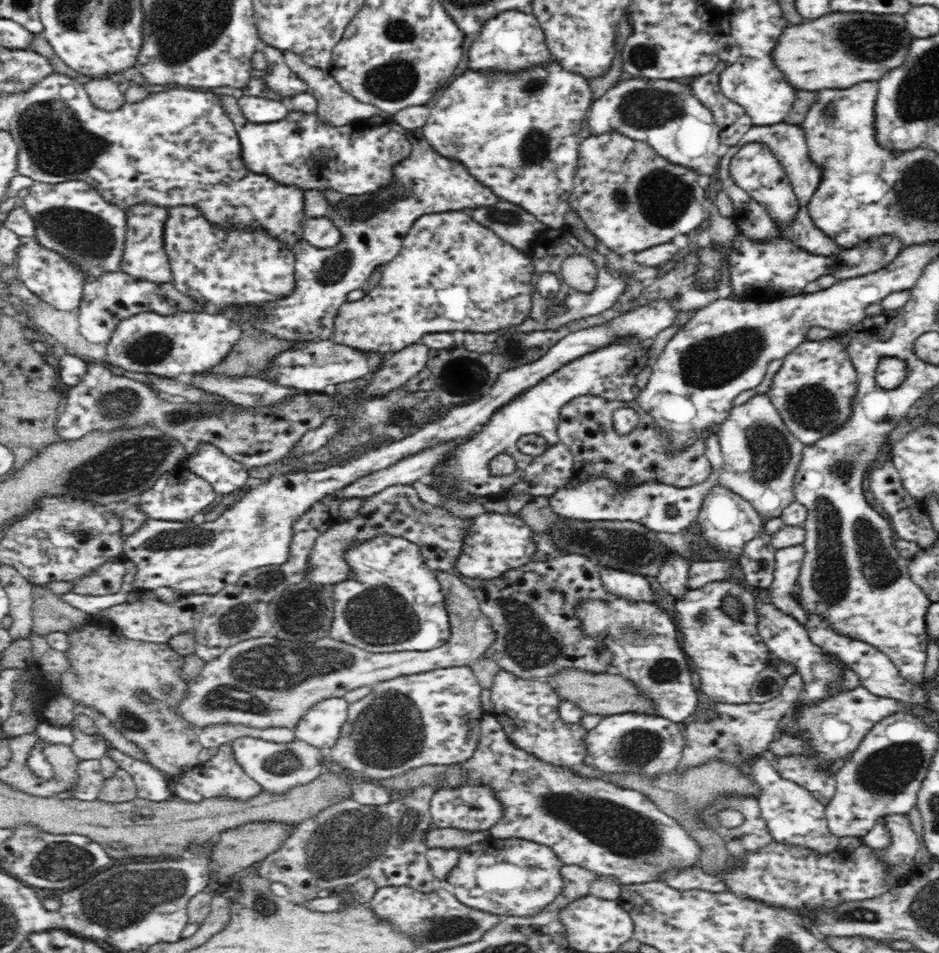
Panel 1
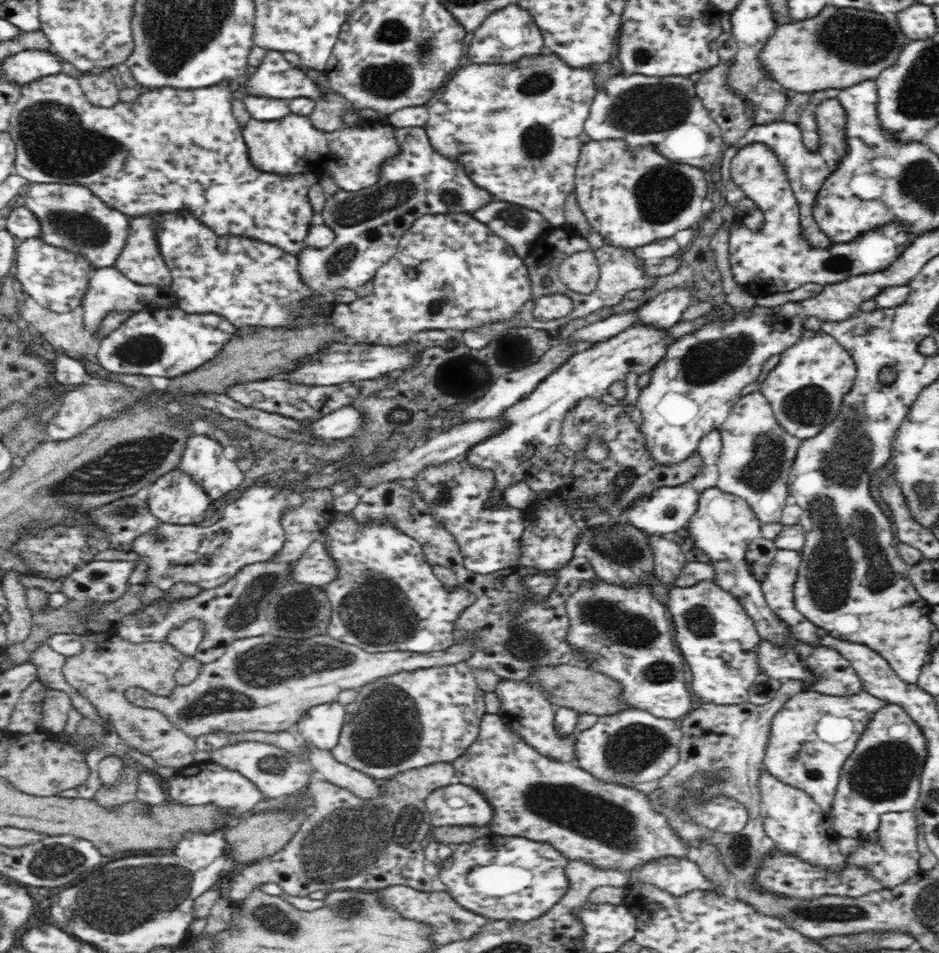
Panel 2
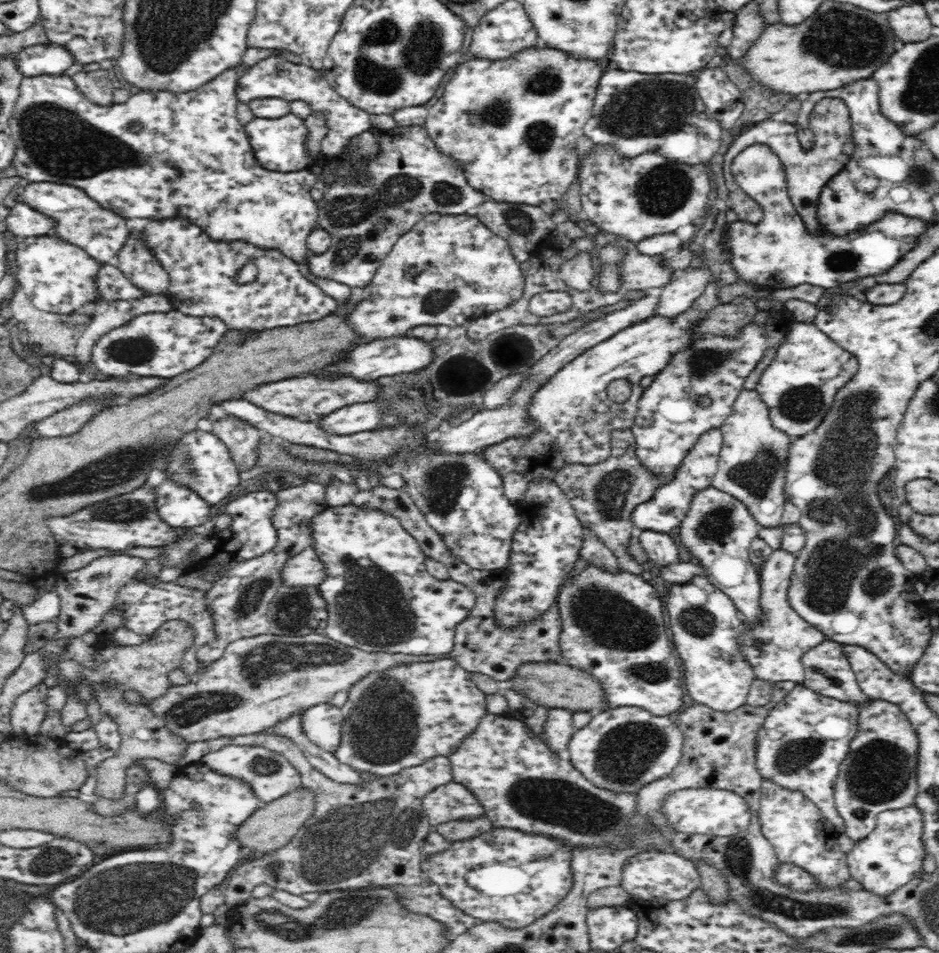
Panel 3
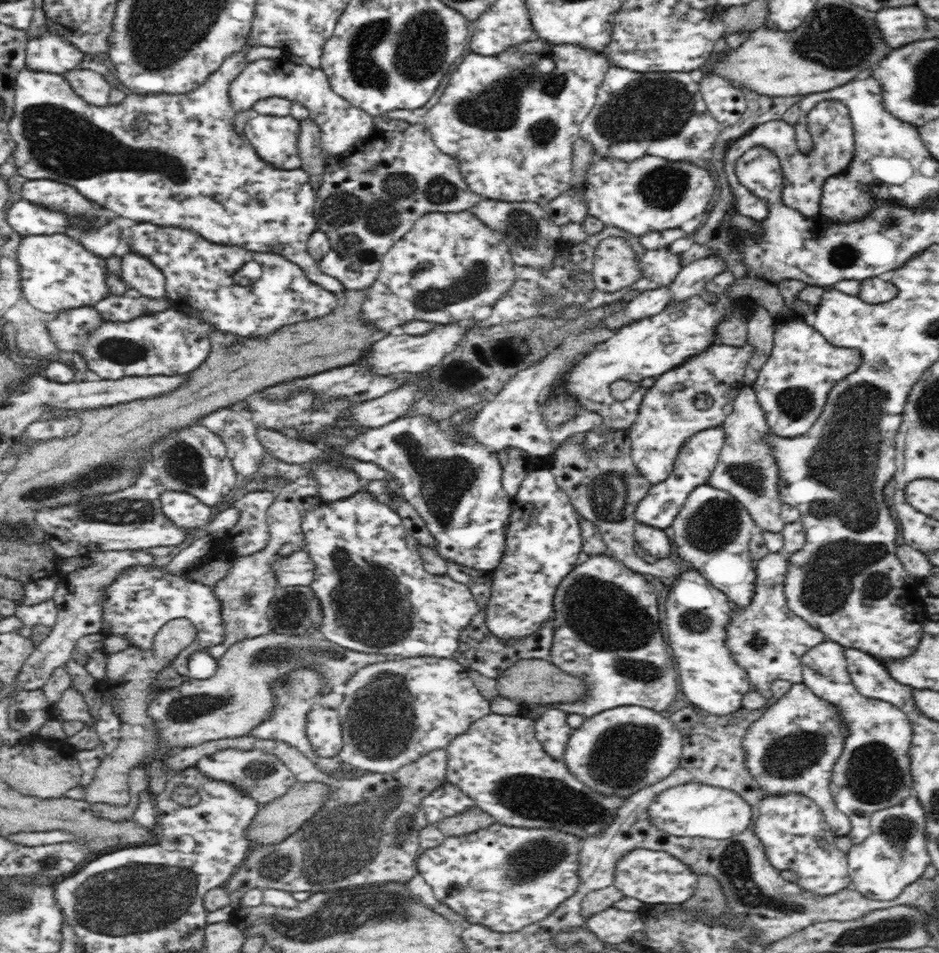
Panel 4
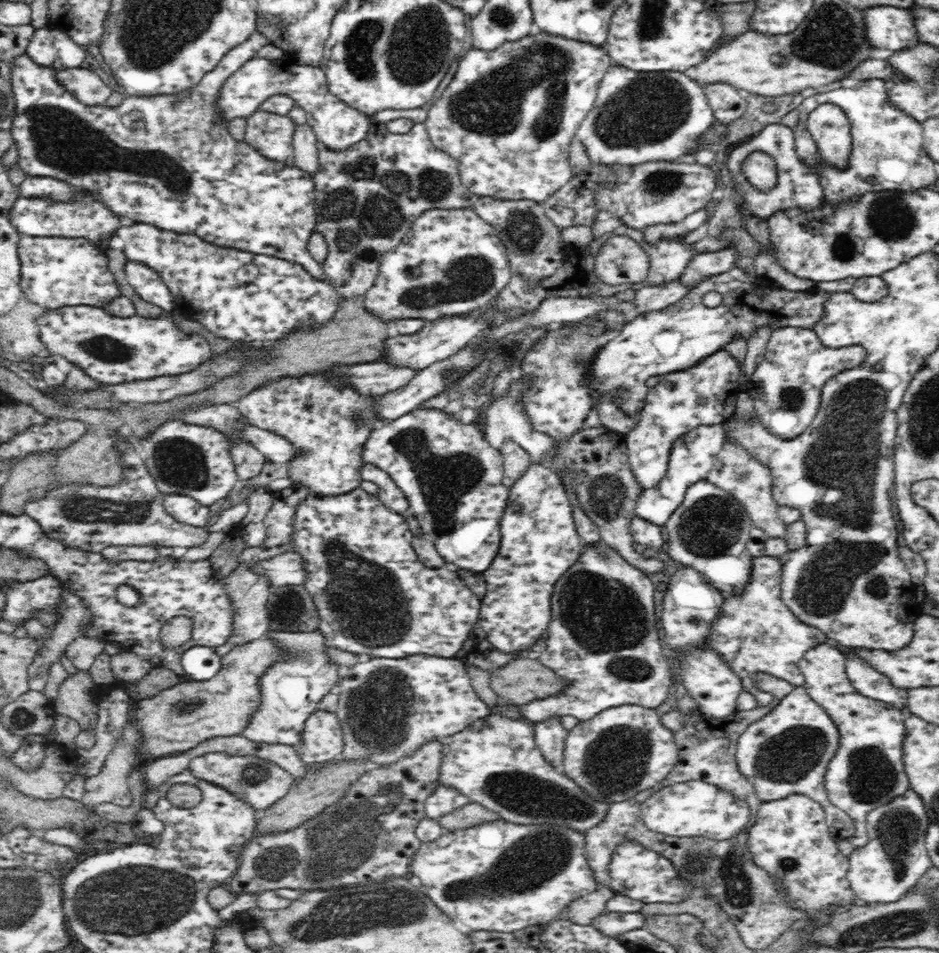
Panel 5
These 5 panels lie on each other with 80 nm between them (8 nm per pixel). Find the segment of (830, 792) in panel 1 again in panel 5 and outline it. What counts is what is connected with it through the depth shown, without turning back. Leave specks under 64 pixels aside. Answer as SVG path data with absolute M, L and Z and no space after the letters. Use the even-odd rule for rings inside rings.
M796 686L762 720L750 723L738 737L736 765L754 786L761 802L775 801L793 794L803 794L823 806L829 833L836 840L854 837L853 818L830 802L824 786L828 763L838 750L838 729L824 709L810 699L803 686Z

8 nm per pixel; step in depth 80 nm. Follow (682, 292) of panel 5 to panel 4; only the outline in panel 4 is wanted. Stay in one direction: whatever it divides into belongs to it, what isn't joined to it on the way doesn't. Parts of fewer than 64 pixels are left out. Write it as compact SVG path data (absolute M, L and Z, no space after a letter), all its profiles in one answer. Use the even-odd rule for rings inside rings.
M658 286L658 288L640 291L640 294L629 301L621 312L607 313L603 321L604 329L614 330L614 328L620 328L628 322L642 320L642 318L662 312L671 304L672 291L669 286Z

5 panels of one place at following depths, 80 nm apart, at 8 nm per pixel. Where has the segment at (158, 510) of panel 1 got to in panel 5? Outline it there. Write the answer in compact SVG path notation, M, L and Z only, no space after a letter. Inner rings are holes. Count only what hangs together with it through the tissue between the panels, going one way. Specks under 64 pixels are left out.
M169 494L165 495L163 506L168 514L174 516L182 524L190 526L205 527L208 524L209 517L212 516L214 509L204 506L196 499L182 495Z

